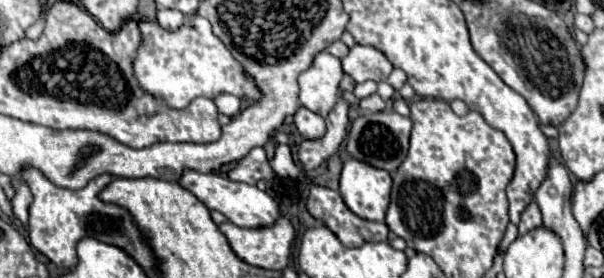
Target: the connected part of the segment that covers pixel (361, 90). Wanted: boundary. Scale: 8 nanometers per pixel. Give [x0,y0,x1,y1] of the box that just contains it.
[353,82,377,100]

